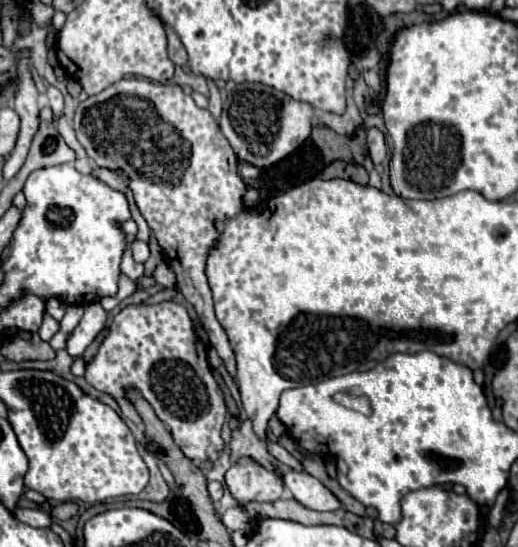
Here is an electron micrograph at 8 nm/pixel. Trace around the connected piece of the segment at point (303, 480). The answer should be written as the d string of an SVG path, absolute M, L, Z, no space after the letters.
M288 470L282 474L282 480L292 496L310 510L338 510L342 506L338 498L326 486L322 486L320 480L306 472Z

